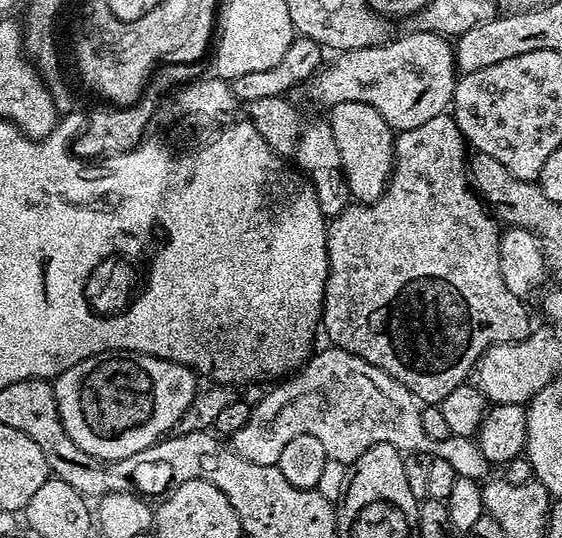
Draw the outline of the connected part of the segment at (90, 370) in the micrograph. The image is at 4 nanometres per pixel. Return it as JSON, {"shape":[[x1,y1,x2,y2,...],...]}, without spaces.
{"shape":[[100,354,77,362,77,366,69,366,69,370,54,377,53,387,65,434,69,434,71,441,85,450,85,454,94,456,96,461,110,462,129,458,164,439,194,402,197,393,195,380,197,376,192,369,165,358]]}

